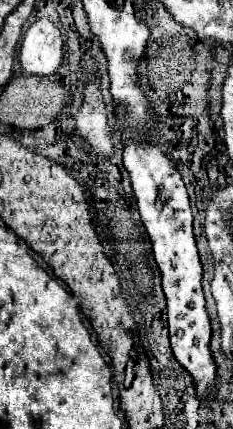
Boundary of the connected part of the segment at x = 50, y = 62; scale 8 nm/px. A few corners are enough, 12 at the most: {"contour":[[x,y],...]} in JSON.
{"contour":[[46,18],[24,34],[26,74],[52,76],[62,64],[60,30]]}

